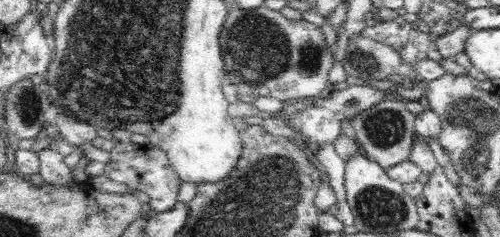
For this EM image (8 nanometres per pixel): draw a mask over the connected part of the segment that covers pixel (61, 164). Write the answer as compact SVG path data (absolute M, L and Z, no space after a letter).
M46 143L36 148L40 159L40 173L44 183L51 185L74 186L71 169L65 164L64 156Z

